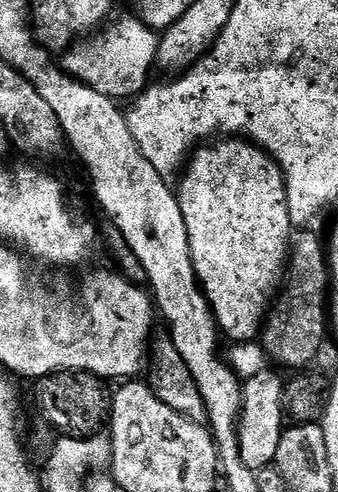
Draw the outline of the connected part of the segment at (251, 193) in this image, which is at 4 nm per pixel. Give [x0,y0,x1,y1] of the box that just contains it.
[178,138,294,342]

